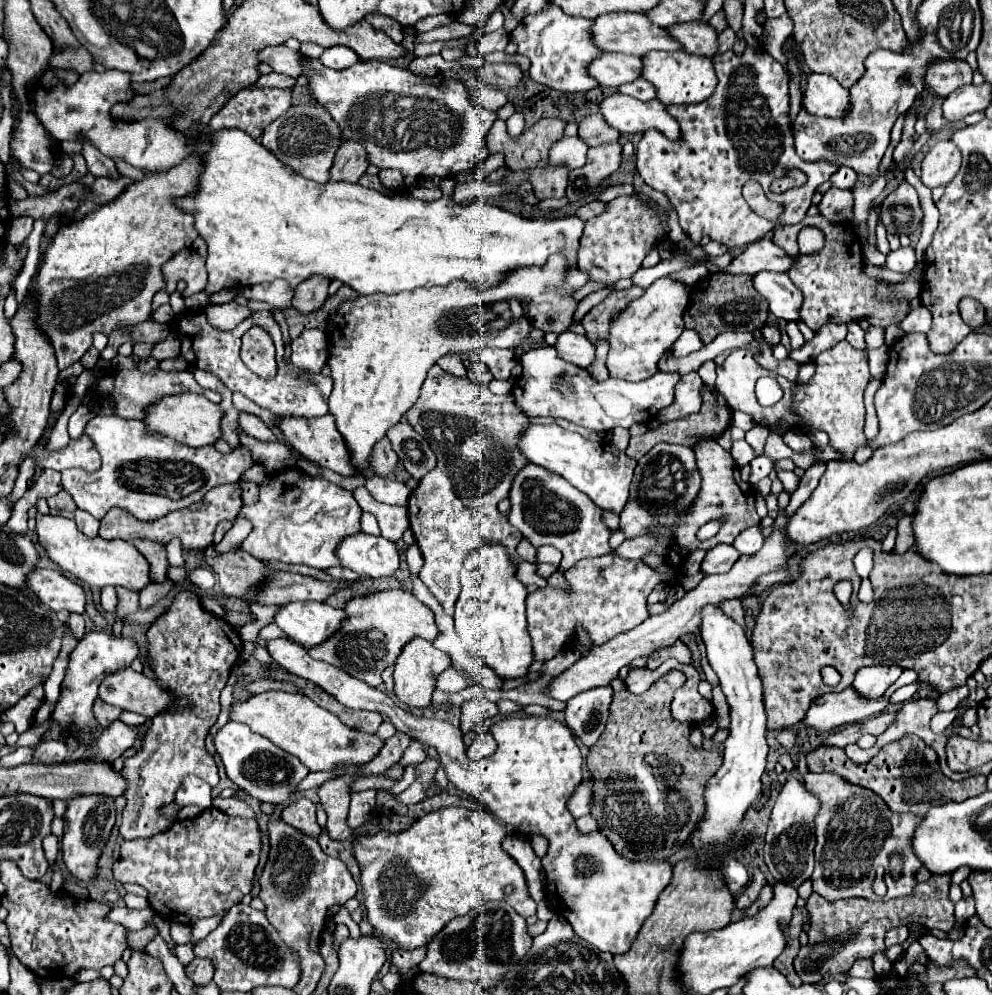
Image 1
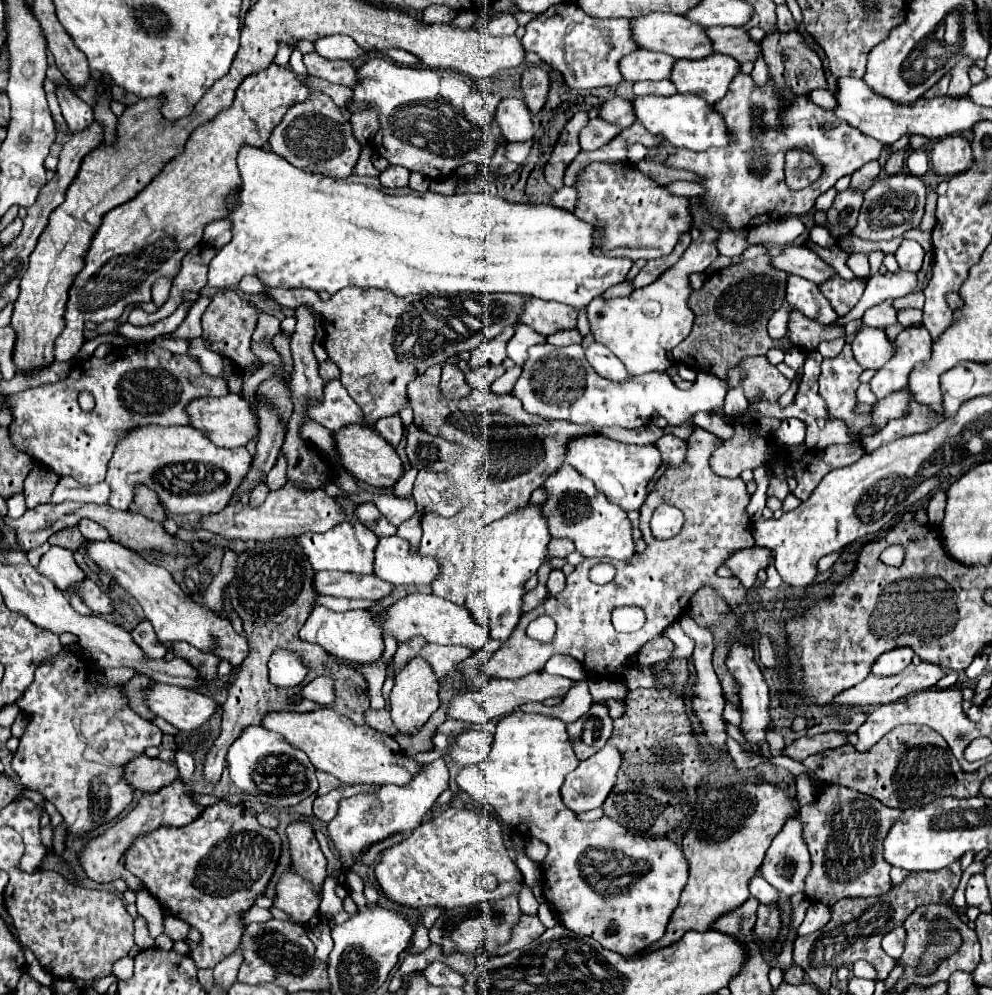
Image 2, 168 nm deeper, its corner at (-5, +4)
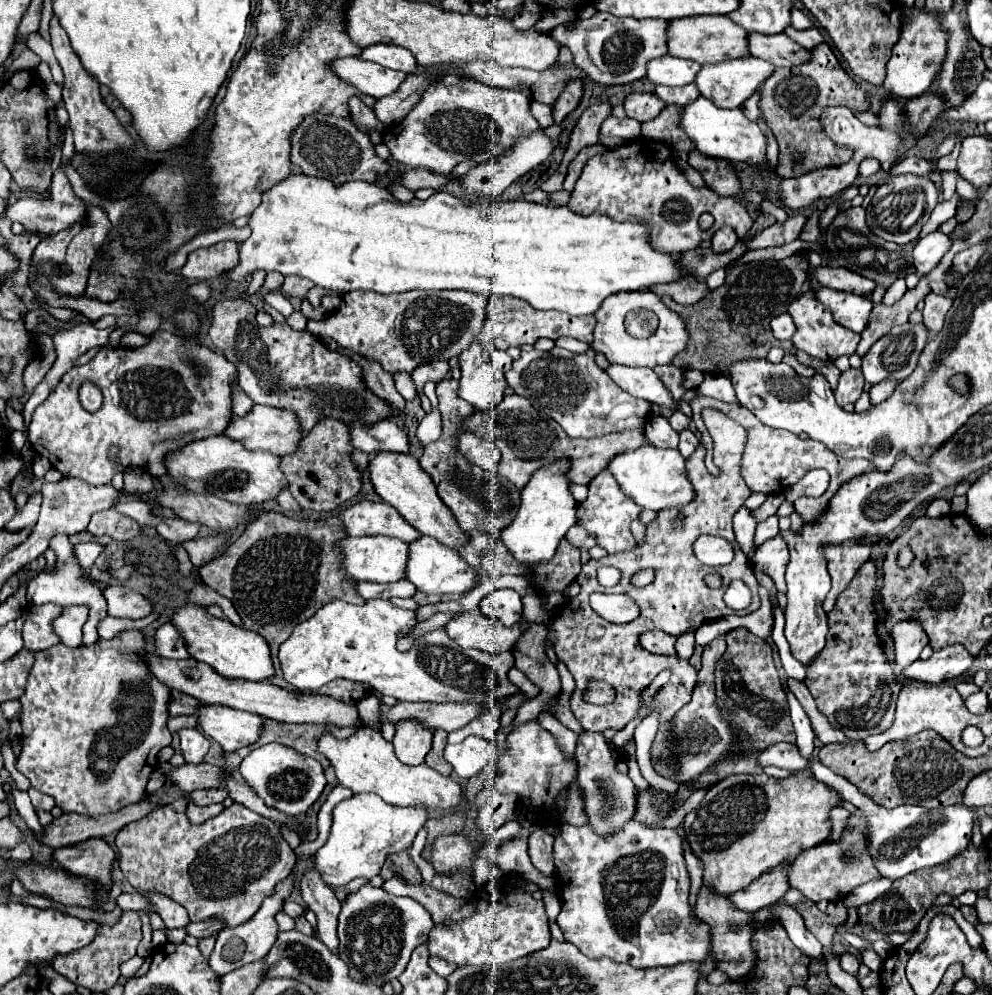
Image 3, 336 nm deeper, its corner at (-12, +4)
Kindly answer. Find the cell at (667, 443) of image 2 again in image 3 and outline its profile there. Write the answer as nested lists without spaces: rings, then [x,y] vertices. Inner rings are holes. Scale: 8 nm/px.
[[[651,416],[645,424],[645,436],[653,446],[661,448],[677,448],[679,434],[671,428],[669,420],[663,416]]]

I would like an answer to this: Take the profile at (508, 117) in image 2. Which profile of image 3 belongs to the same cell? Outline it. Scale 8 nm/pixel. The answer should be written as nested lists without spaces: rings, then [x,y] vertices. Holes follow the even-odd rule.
[[[531,102],[531,112],[537,118],[541,128],[547,128],[553,124],[553,108],[551,106],[541,104],[541,102]]]

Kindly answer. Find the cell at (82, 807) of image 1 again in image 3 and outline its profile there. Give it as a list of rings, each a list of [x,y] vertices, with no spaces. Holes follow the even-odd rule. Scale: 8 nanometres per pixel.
[[[125,630],[111,640],[97,640],[91,646],[67,648],[55,644],[35,654],[21,702],[21,756],[17,770],[31,780],[31,786],[55,798],[65,812],[97,816],[121,810],[145,796],[147,778],[157,766],[157,754],[171,744],[167,730],[171,690],[155,678],[147,666],[145,636],[141,630]]]

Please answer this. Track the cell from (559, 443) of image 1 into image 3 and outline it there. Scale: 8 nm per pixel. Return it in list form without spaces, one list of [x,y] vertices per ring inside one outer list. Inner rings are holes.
[[[643,446],[625,454],[619,454],[609,462],[607,468],[619,482],[619,486],[629,494],[641,508],[665,510],[665,508],[683,508],[689,504],[695,494],[689,478],[685,476],[685,460],[677,450],[661,450],[655,446]]]

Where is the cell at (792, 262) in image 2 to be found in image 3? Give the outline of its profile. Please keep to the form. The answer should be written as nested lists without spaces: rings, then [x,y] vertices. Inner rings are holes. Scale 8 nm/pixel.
[[[821,266],[813,272],[809,272],[811,278],[817,278],[823,286],[833,288],[833,290],[843,290],[843,292],[851,292],[857,296],[869,294],[875,290],[875,282],[869,278],[861,278],[861,274],[853,274],[851,270],[843,270],[843,268],[829,268],[829,266]]]

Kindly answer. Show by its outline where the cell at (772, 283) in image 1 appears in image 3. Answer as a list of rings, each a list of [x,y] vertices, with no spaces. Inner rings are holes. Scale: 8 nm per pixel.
[[[825,286],[815,290],[815,296],[821,304],[825,304],[833,312],[833,318],[841,326],[845,326],[857,334],[861,334],[861,330],[865,330],[865,324],[869,322],[869,314],[873,308],[871,300],[865,300],[857,294],[825,288]]]

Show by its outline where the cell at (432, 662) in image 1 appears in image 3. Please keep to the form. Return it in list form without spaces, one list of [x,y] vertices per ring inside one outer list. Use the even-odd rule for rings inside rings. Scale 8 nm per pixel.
[[[413,720],[401,722],[395,728],[397,728],[397,732],[393,738],[393,746],[395,746],[397,758],[407,766],[423,764],[427,752],[431,750],[433,732],[429,732],[427,728],[423,728],[421,724],[417,724]]]

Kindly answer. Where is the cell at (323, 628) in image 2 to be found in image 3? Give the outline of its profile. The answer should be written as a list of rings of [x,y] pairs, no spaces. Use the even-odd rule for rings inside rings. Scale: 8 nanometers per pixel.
[[[333,600],[319,608],[309,620],[297,624],[291,636],[281,644],[281,670],[285,680],[301,690],[317,690],[331,680],[345,678],[365,682],[373,686],[373,690],[401,702],[477,702],[485,706],[483,716],[477,716],[461,730],[451,732],[447,742],[455,744],[471,734],[495,740],[501,702],[509,698],[513,690],[519,690],[507,676],[513,666],[513,654],[463,650],[445,634],[445,628],[425,632],[407,652],[399,652],[395,648],[397,640],[407,638],[415,626],[417,612],[399,608],[391,600],[369,600],[363,606]]]

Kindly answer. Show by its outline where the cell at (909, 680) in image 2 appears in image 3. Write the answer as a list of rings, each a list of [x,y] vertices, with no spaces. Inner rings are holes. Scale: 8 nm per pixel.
[[[953,644],[933,652],[929,660],[913,662],[911,666],[907,666],[905,672],[911,680],[925,684],[941,684],[961,676],[971,666],[971,662],[973,656],[961,644]]]

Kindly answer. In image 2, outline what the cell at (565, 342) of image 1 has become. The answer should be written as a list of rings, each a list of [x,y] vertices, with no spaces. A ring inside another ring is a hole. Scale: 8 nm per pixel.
[[[592,342],[588,348],[584,348],[586,360],[590,362],[590,366],[604,378],[610,380],[628,380],[630,374],[626,372],[624,364],[608,350],[608,346],[602,346],[600,342]]]

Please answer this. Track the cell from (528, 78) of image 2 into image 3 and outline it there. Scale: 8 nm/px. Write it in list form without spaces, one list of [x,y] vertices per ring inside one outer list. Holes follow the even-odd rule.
[[[573,80],[567,84],[567,88],[563,90],[563,94],[557,98],[557,102],[553,104],[553,116],[555,116],[555,122],[563,122],[567,114],[571,114],[577,104],[581,102],[581,96],[583,96],[583,90],[585,90],[585,84],[583,80]]]

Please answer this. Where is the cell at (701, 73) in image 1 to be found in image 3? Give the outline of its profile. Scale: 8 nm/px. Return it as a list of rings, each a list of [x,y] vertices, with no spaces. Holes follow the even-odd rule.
[[[737,58],[737,60],[725,60],[719,64],[707,64],[701,68],[701,72],[695,78],[695,84],[699,92],[709,98],[715,106],[721,108],[739,108],[745,100],[749,100],[759,86],[773,74],[773,66],[761,58]]]

